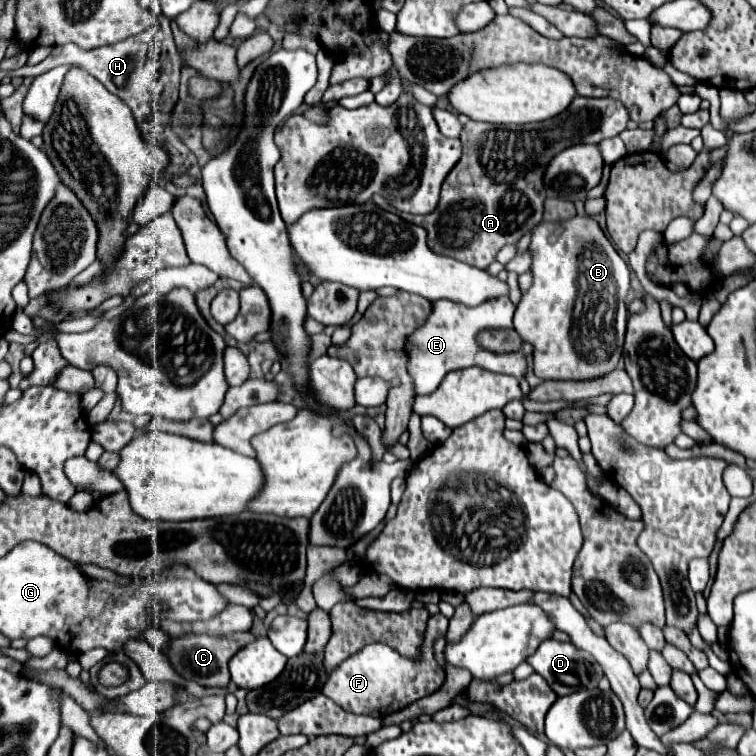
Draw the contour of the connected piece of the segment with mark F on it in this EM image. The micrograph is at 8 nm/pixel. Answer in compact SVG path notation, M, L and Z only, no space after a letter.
M442 613L430 615L420 653L418 657L412 657L412 659L396 653L396 649L384 643L364 645L356 655L352 655L350 659L344 659L340 667L334 667L328 681L324 683L322 693L348 713L376 715L378 719L400 711L406 705L426 695L432 695L444 683L444 669L438 665L434 657L434 643L438 637L446 635L446 629L448 629L448 619Z

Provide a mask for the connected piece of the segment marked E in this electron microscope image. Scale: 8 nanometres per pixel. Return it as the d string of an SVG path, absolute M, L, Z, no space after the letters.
M508 297L490 299L478 307L466 307L452 301L436 301L432 313L426 319L426 325L416 329L408 337L408 353L410 353L408 371L414 379L416 391L432 393L438 389L438 385L450 371L466 369L466 367L482 367L492 373L506 373L506 375L514 375L516 379L522 379L526 371L526 355L532 353L532 347L528 343L524 343L518 353L496 355L496 353L484 351L476 341L476 335L486 327L488 329L512 327L514 309L516 307L512 305Z

